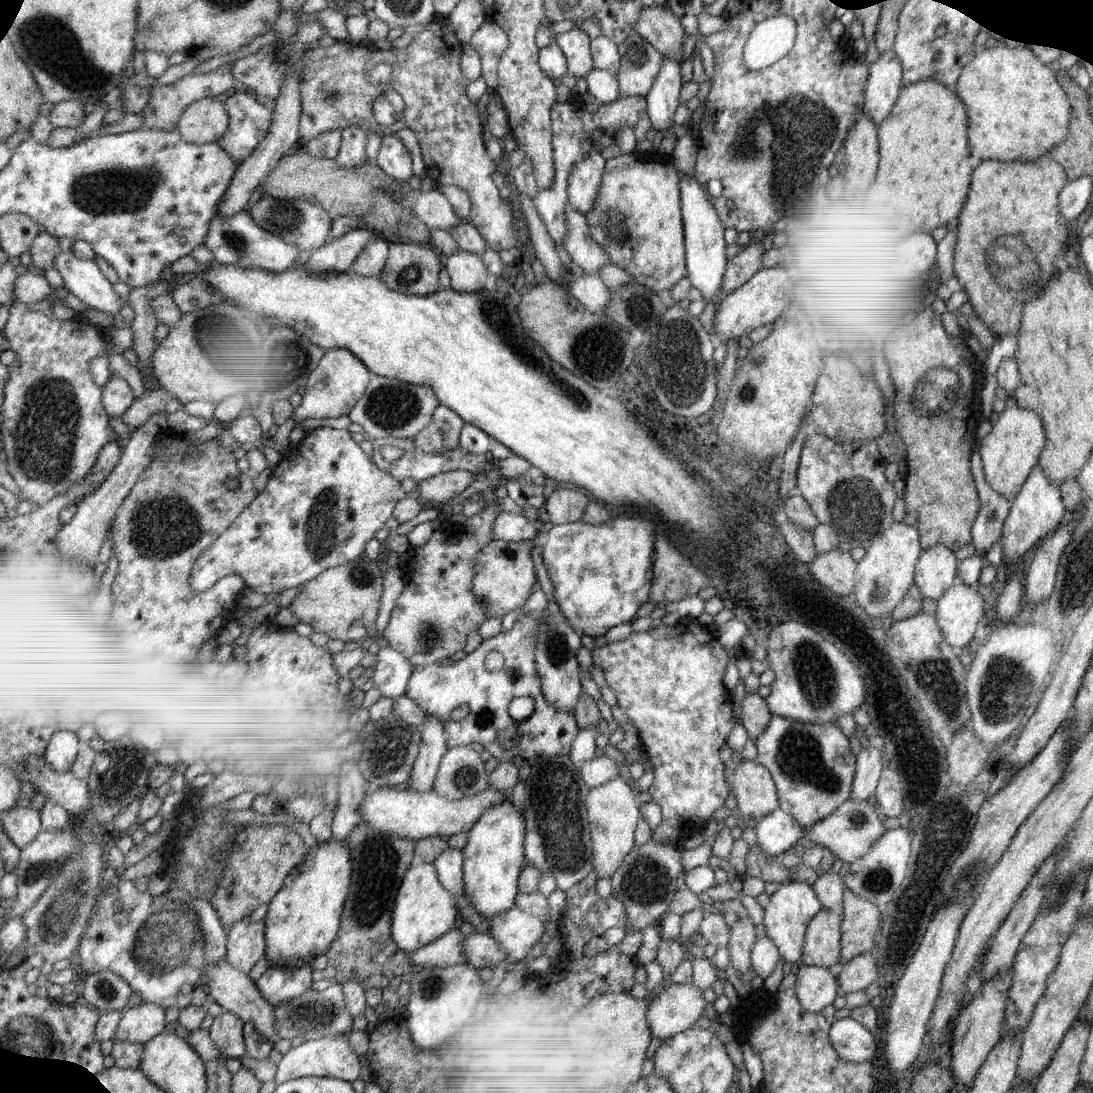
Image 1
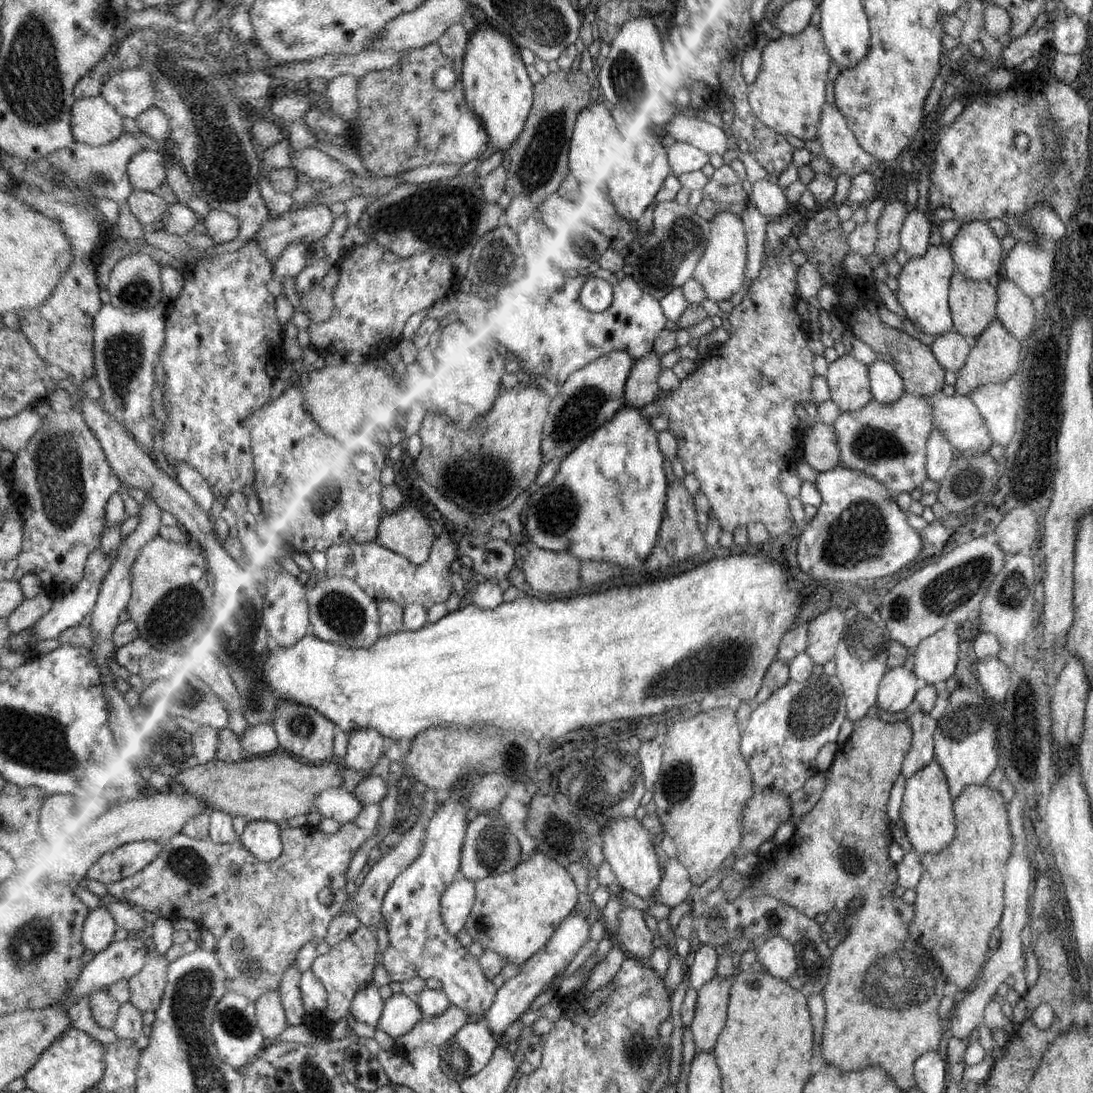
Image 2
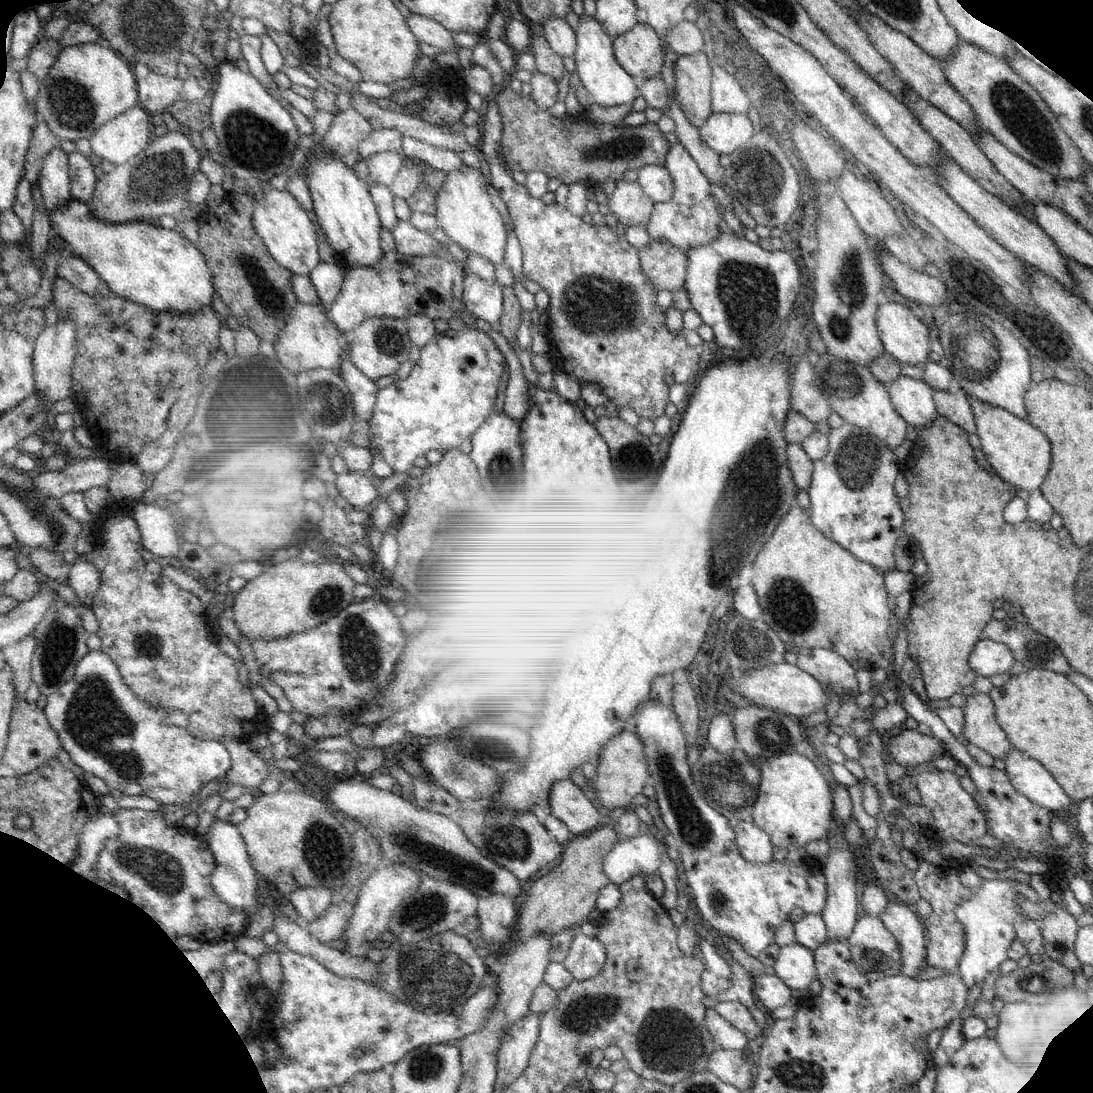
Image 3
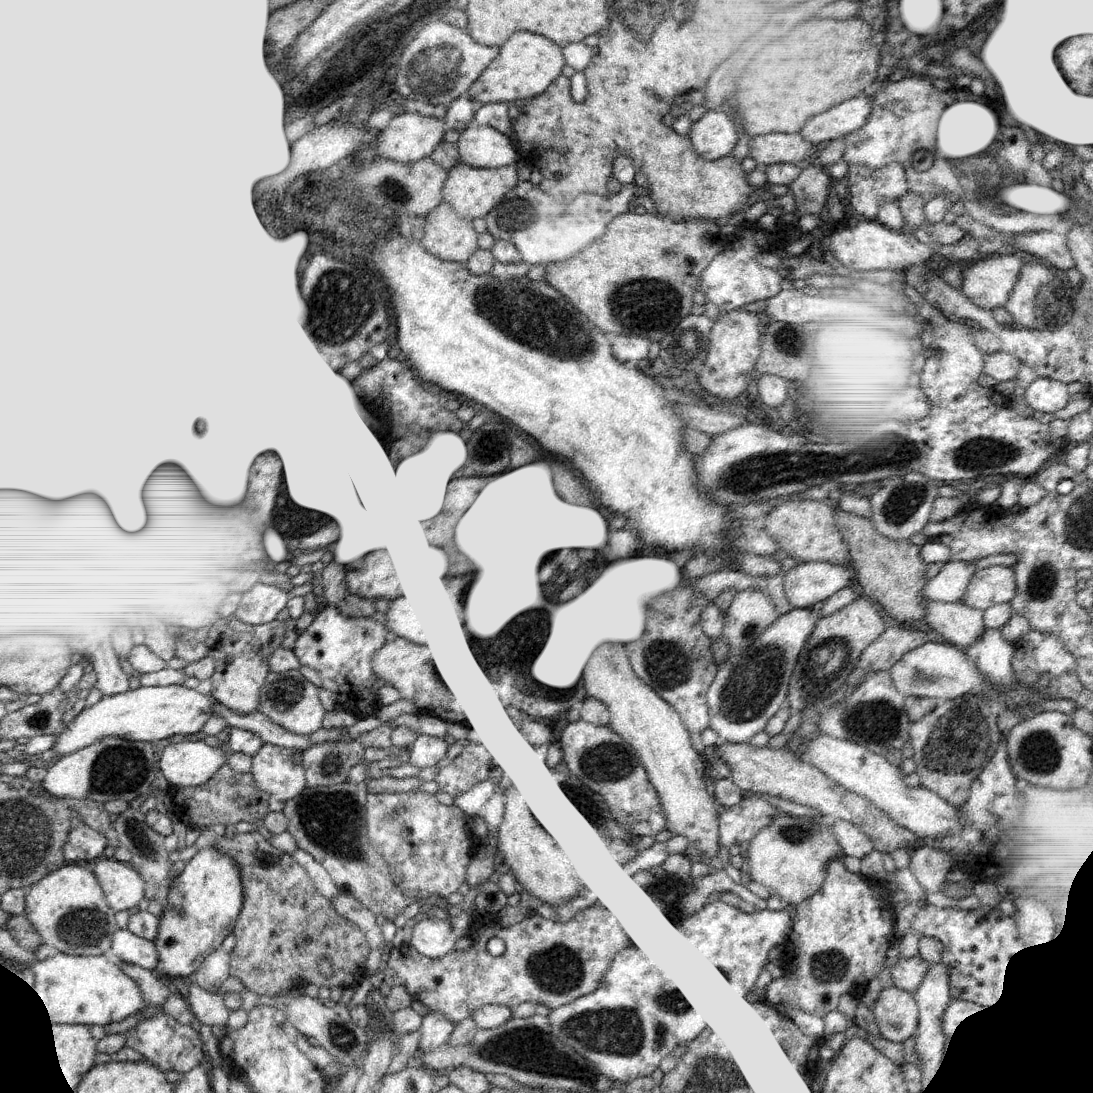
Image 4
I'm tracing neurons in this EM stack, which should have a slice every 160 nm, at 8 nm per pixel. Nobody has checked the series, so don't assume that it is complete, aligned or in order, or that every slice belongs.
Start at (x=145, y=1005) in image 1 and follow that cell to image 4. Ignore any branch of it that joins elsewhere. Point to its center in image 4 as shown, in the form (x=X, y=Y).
(x=191, y=1089)

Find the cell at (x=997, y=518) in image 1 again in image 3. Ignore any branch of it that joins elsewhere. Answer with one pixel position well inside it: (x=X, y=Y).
(x=956, y=408)

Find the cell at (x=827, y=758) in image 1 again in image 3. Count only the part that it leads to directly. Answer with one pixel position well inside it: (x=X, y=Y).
(x=691, y=216)

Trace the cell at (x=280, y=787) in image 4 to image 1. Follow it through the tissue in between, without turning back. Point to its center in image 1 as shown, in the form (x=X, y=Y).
(x=433, y=749)

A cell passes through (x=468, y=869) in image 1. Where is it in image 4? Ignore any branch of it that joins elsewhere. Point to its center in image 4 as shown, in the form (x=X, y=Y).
(x=151, y=713)

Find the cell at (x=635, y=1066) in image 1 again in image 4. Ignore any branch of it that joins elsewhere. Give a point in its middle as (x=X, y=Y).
(x=30, y=663)

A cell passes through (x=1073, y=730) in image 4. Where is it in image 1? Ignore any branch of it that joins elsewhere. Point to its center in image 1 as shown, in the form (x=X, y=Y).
(x=205, y=121)

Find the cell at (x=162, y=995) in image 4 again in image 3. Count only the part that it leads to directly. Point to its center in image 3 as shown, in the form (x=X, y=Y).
(x=42, y=140)

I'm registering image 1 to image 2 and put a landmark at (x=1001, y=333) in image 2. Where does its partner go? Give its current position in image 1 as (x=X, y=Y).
(x=859, y=940)

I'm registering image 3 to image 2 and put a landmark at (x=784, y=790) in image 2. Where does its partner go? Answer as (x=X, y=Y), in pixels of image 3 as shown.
(x=888, y=544)

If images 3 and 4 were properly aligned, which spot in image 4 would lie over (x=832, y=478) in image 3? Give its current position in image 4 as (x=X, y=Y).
(x=537, y=243)

